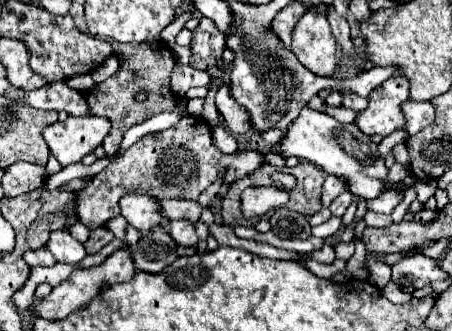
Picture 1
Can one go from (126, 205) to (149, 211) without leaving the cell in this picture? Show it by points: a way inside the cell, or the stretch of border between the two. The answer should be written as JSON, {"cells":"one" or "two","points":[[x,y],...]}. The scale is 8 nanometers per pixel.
{"cells":"one","points":[[138,205]]}

